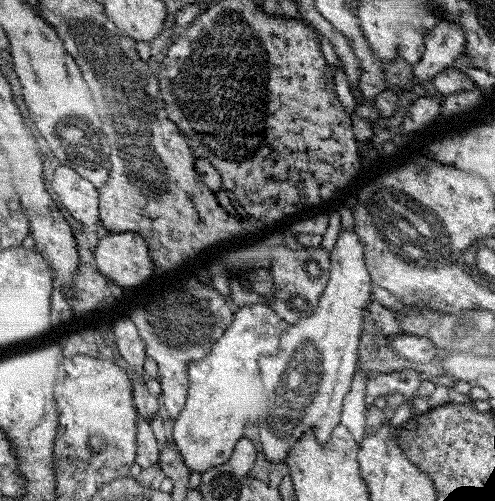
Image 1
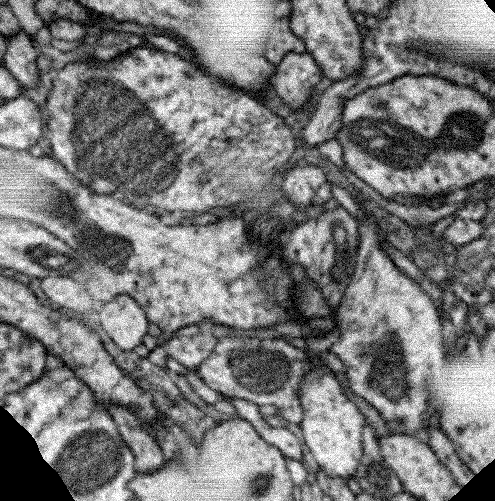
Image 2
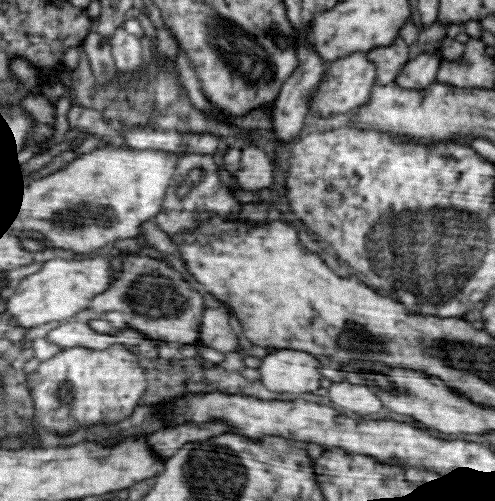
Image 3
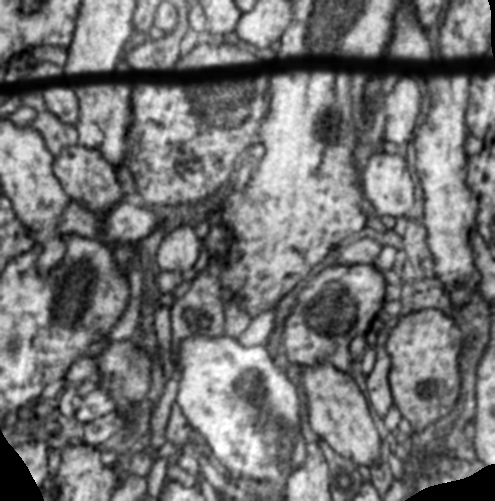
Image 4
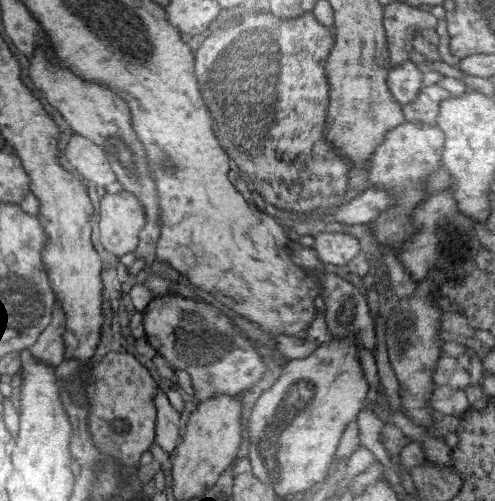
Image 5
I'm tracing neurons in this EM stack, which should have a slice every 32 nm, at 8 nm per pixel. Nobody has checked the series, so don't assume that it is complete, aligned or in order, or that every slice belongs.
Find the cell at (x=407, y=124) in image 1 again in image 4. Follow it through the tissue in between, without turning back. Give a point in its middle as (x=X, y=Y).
(x=56, y=135)

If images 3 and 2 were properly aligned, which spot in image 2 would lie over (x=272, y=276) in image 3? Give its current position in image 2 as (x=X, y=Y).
(x=202, y=273)

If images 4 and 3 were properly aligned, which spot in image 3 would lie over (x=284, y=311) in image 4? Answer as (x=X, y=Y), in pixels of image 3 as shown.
(x=162, y=259)

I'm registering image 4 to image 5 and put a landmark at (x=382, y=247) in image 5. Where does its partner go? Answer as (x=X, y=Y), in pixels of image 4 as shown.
(x=138, y=276)

